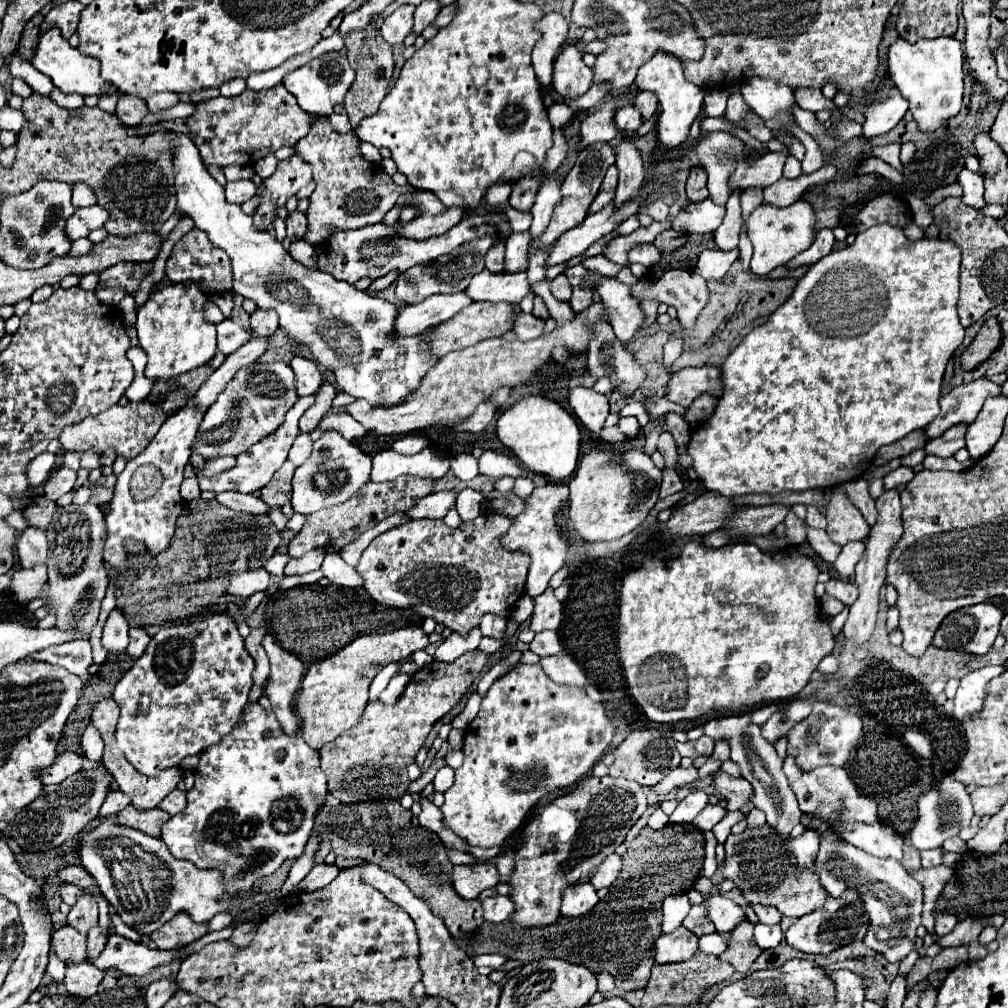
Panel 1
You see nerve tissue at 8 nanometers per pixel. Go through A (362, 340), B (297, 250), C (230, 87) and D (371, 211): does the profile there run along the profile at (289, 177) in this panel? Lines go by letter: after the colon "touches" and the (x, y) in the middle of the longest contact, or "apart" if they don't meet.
A: touches (255, 225)
B: apart
C: apart
D: touches (306, 161)

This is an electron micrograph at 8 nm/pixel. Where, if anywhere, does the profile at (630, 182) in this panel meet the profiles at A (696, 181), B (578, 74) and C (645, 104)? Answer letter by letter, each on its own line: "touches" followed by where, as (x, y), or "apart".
A: apart
B: apart
C: apart

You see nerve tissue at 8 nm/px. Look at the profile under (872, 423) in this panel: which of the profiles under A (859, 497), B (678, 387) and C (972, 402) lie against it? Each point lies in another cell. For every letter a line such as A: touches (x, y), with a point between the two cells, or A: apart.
A: touches (850, 479)
B: touches (721, 382)
C: touches (938, 412)

